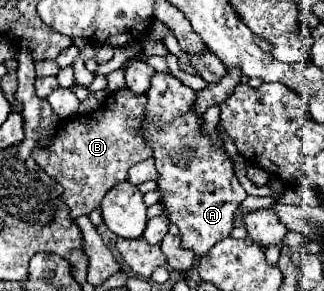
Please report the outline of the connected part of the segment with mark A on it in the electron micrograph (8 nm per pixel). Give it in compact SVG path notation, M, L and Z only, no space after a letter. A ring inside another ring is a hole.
M154 72L152 86L148 90L146 118L142 122L142 136L154 148L156 170L160 172L158 188L164 192L164 204L168 208L172 222L180 228L182 246L192 248L194 254L201 258L218 240L222 240L230 234L230 230L234 228L236 208L246 198L246 192L240 186L238 178L234 176L234 166L228 160L228 154L224 154L222 148L216 148L206 136L200 136L202 118L198 118L196 114L190 112L190 104L194 102L194 98L196 98L196 92L192 88L184 86L178 78L166 74L166 72ZM148 122L152 122L150 130L146 128Z

